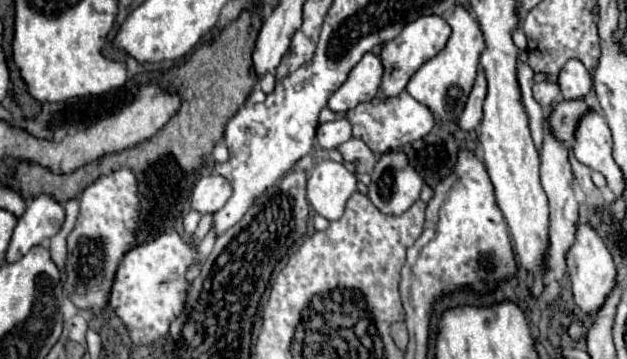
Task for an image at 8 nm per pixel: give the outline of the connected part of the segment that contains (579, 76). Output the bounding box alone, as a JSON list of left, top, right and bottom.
[558,60,592,100]

